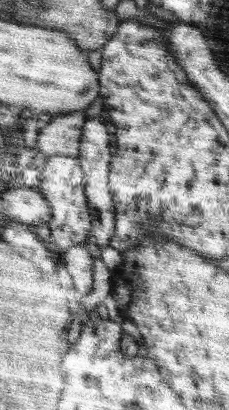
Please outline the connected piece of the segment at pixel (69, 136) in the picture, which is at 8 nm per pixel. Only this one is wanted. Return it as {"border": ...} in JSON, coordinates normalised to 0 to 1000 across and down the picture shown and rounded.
{"border":[[[288,276],[288,285],[227,288],[197,307],[179,302],[153,359],[218,380],[341,383],[345,354],[376,293],[371,276]]]}

